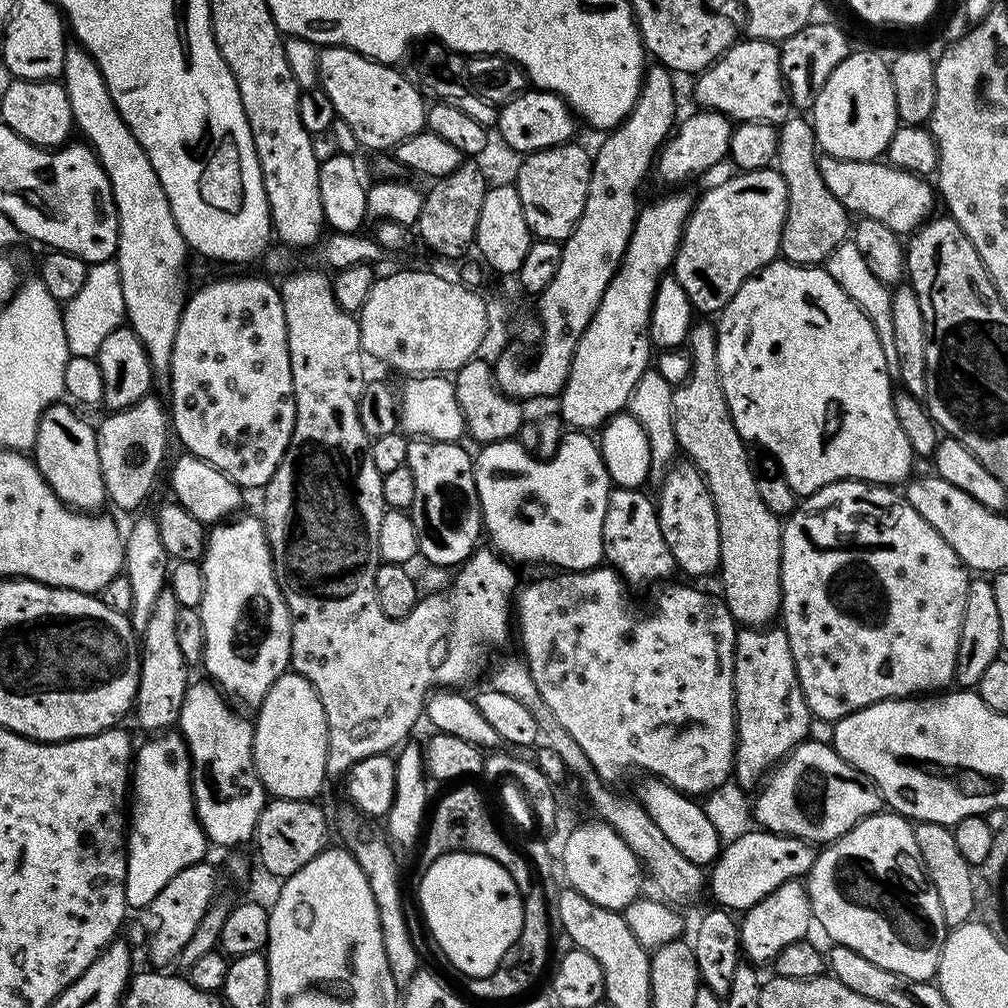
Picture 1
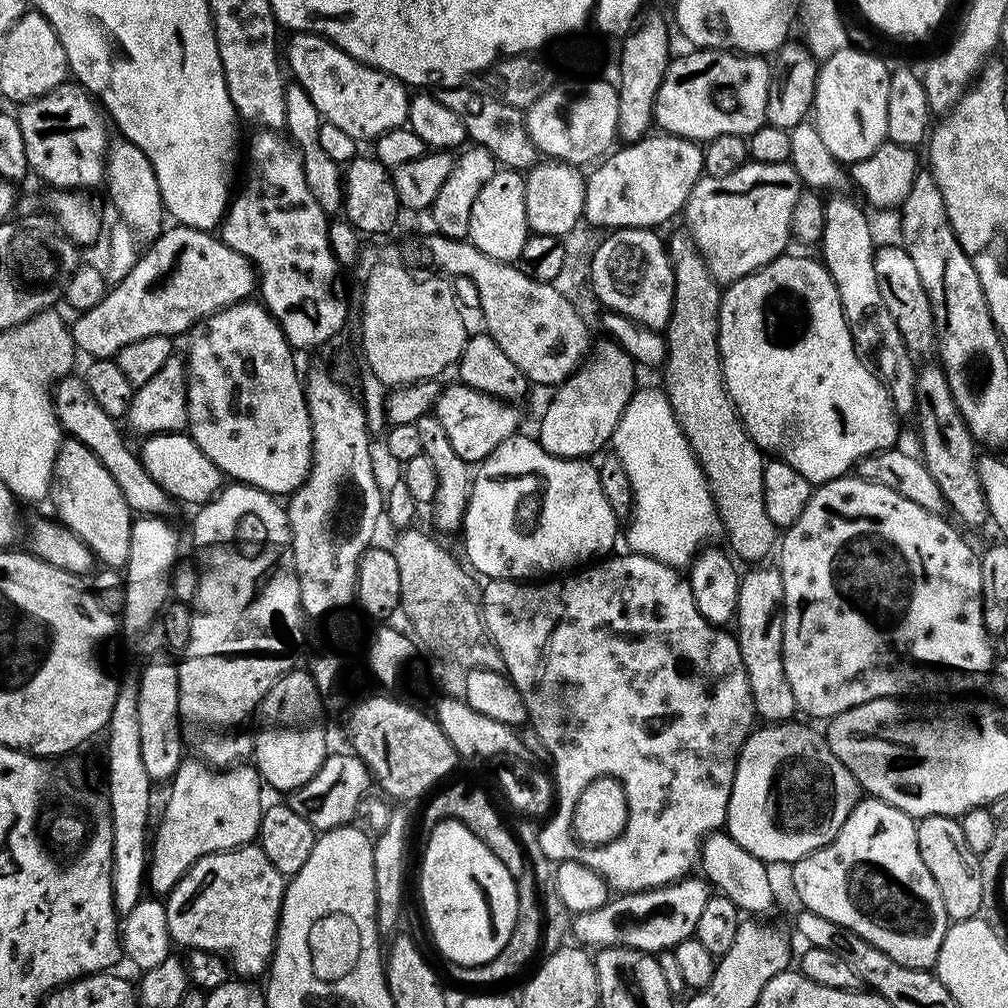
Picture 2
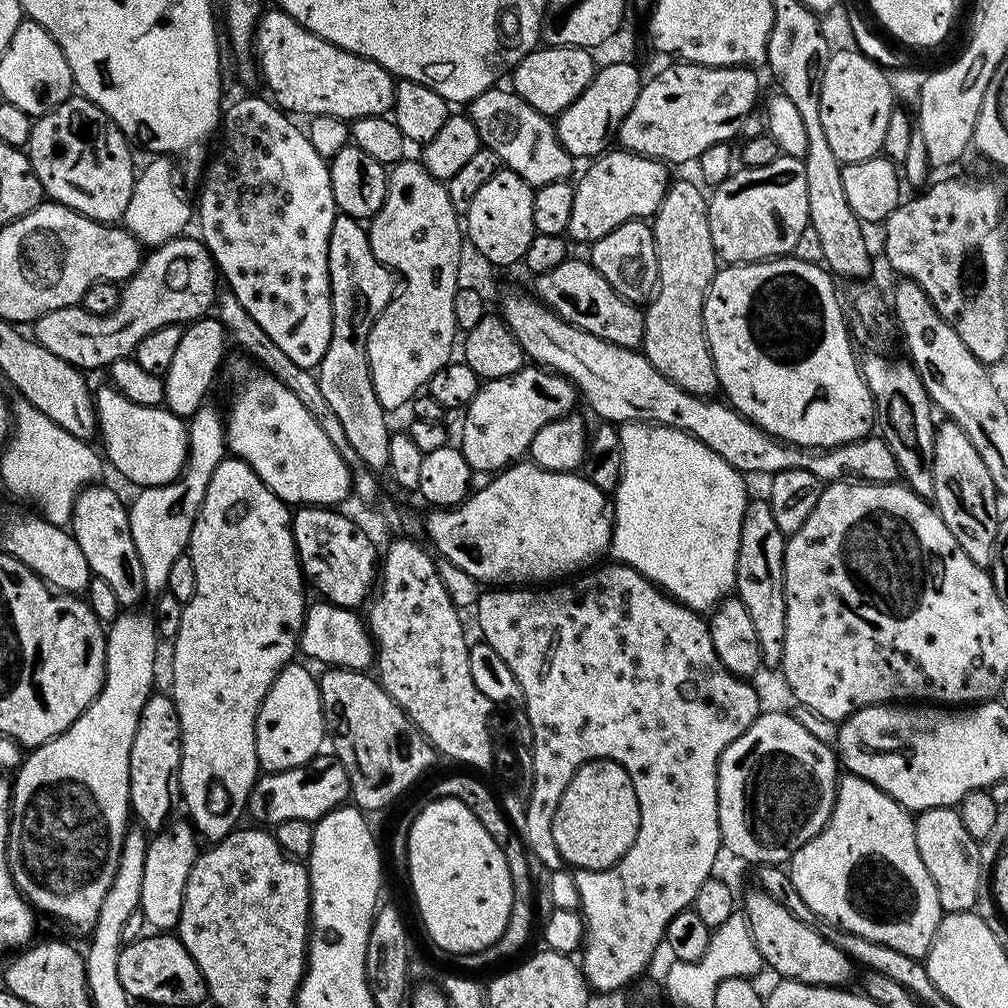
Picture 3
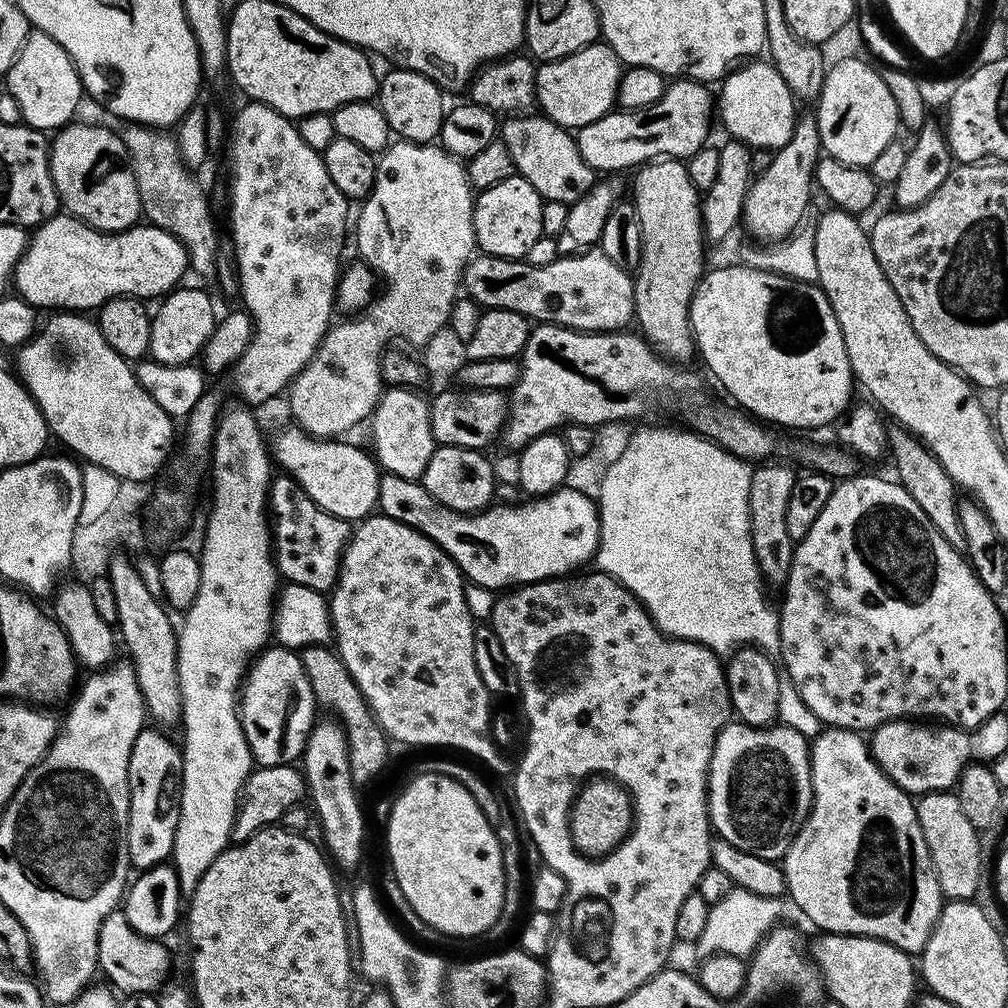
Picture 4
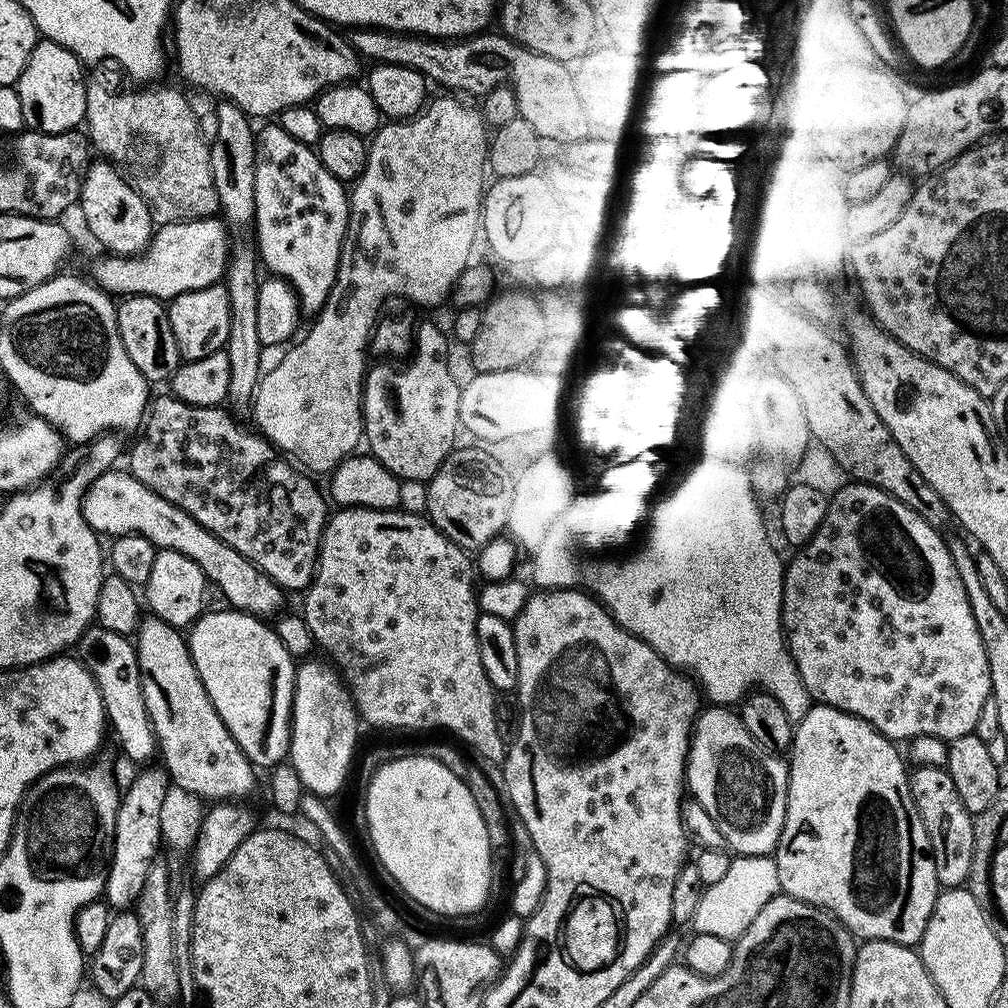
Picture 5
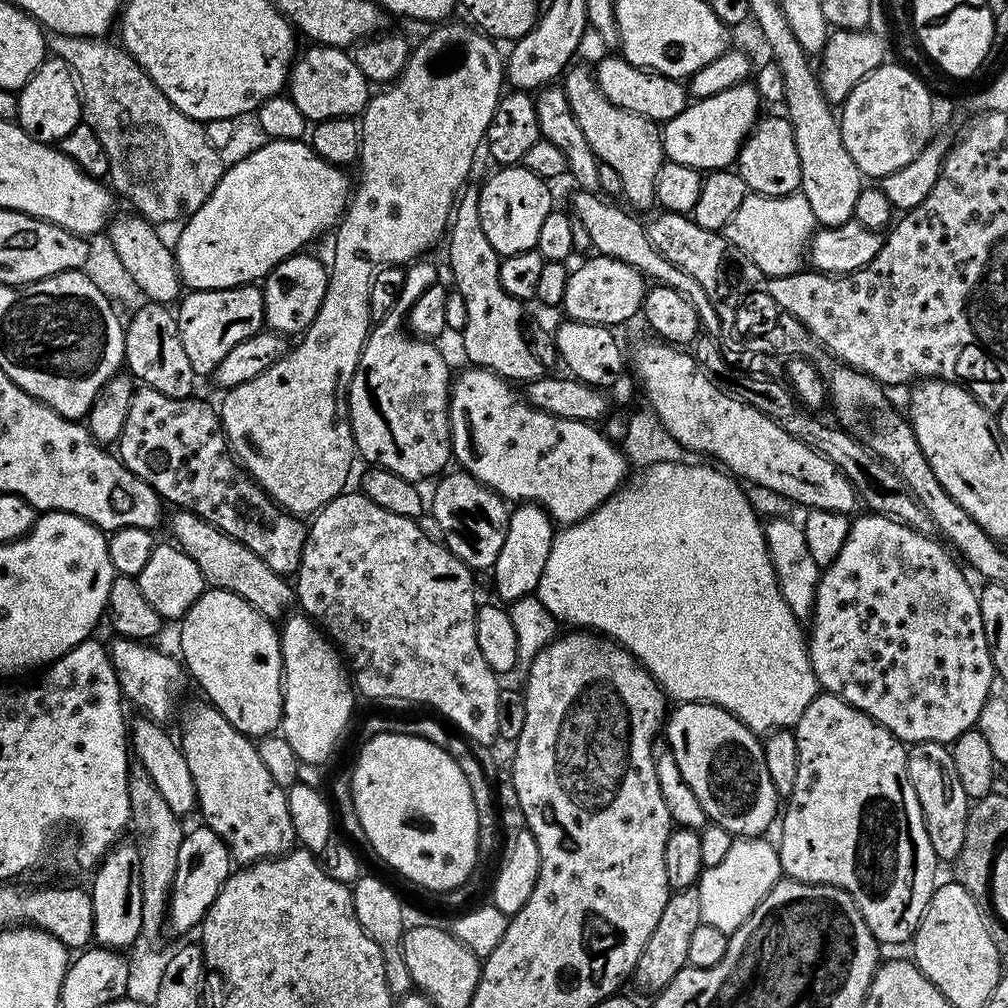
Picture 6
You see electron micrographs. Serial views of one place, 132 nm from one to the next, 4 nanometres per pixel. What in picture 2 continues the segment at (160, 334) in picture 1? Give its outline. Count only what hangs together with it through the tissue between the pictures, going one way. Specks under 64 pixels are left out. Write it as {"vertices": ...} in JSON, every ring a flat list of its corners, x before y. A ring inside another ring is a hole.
{"vertices":[[116,138,109,143,106,157,106,189,112,204,123,224,135,234,137,241,151,242,164,231,166,213,162,194,158,190,158,178,154,174,154,166,150,166,150,158,134,146,134,142]]}

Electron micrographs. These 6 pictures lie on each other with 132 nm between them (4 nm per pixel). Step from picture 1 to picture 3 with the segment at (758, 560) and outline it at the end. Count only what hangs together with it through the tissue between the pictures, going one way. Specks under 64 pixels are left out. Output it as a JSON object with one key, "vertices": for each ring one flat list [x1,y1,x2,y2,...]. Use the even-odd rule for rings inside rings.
{"vertices":[[673,179,659,210,650,220,658,254,658,286,656,295,643,309,642,351,650,366,654,366,658,374,670,378,674,386,683,392,708,398,720,387,704,329,704,303,710,282,718,271,718,257,714,250,714,238,710,238,708,196,705,189,693,180]]}

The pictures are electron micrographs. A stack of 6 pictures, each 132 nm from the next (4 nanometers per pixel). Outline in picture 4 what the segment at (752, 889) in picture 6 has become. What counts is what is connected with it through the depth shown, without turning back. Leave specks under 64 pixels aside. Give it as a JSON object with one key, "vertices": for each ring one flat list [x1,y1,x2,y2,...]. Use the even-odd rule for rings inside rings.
{"vertices":[[733,887,726,898,711,905,706,918,706,926,698,941,698,947,704,956,717,956,719,952,727,956,751,957,756,945,775,927,784,912,785,901,781,897,762,898,759,894,750,894,746,890]]}

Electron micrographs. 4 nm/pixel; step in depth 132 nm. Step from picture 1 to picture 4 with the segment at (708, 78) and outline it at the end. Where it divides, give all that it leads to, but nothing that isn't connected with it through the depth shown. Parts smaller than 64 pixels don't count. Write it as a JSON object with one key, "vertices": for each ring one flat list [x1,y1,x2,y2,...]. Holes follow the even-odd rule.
{"vertices":[[676,78,665,87,663,94,652,105,645,108,629,108,607,112,598,122,575,129,574,135,578,154,597,174,620,174,623,168,629,170,661,158,687,161,689,156,709,143,708,127,714,124,714,96,708,93,709,85,699,80]]}

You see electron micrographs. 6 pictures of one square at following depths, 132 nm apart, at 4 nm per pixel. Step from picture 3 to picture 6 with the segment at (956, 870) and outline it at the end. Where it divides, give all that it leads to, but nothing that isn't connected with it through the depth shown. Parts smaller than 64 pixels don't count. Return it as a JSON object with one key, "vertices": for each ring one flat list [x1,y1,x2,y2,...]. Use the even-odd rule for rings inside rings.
{"vertices":[[922,742,907,749,906,774,918,794,918,806,922,806,926,834,930,834,930,846,934,846,937,861,959,861,962,838,966,838,966,818,970,801,962,782,958,779,954,758,949,745,938,742]]}

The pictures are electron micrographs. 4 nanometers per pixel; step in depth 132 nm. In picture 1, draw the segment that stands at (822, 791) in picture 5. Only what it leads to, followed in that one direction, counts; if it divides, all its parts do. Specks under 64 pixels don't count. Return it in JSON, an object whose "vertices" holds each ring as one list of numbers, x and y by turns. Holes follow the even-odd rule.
{"vertices":[[881,810,875,816,867,816,858,826,854,826,845,836,832,841,817,855,814,866,808,871,806,877,808,897,812,903,812,915,815,923,829,936,832,944,841,944,858,954,862,958,870,958,874,966,882,966,882,970,890,970,899,976,905,976,907,980,931,981,940,970,940,955,944,949,944,940,948,937,950,929,942,918,942,906,938,906,938,890,928,881,928,873,924,871,922,854,918,854,918,842,914,842,914,827,900,813,891,810]]}

